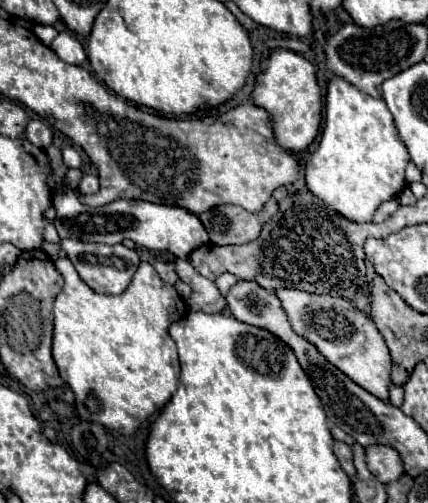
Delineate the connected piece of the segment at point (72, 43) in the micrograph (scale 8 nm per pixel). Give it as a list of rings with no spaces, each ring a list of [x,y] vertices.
[[[60,33],[60,35],[52,41],[50,49],[52,49],[62,61],[66,61],[66,63],[70,63],[70,65],[82,65],[82,63],[86,61],[86,53],[84,53],[80,41],[78,41],[72,33]]]

